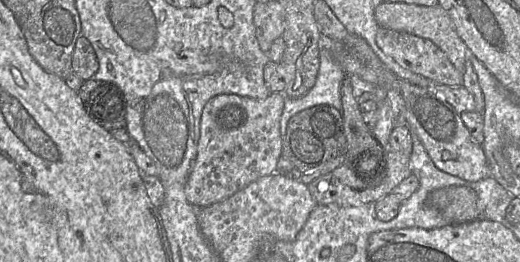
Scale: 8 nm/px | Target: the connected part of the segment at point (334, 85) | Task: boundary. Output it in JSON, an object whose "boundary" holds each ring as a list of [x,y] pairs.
{"boundary":[[[321,48],[319,60],[319,71],[313,88],[302,98],[286,98],[280,118],[282,146],[288,121],[296,113],[317,105],[329,105],[342,113],[340,89],[346,74],[333,61],[327,49]]]}

